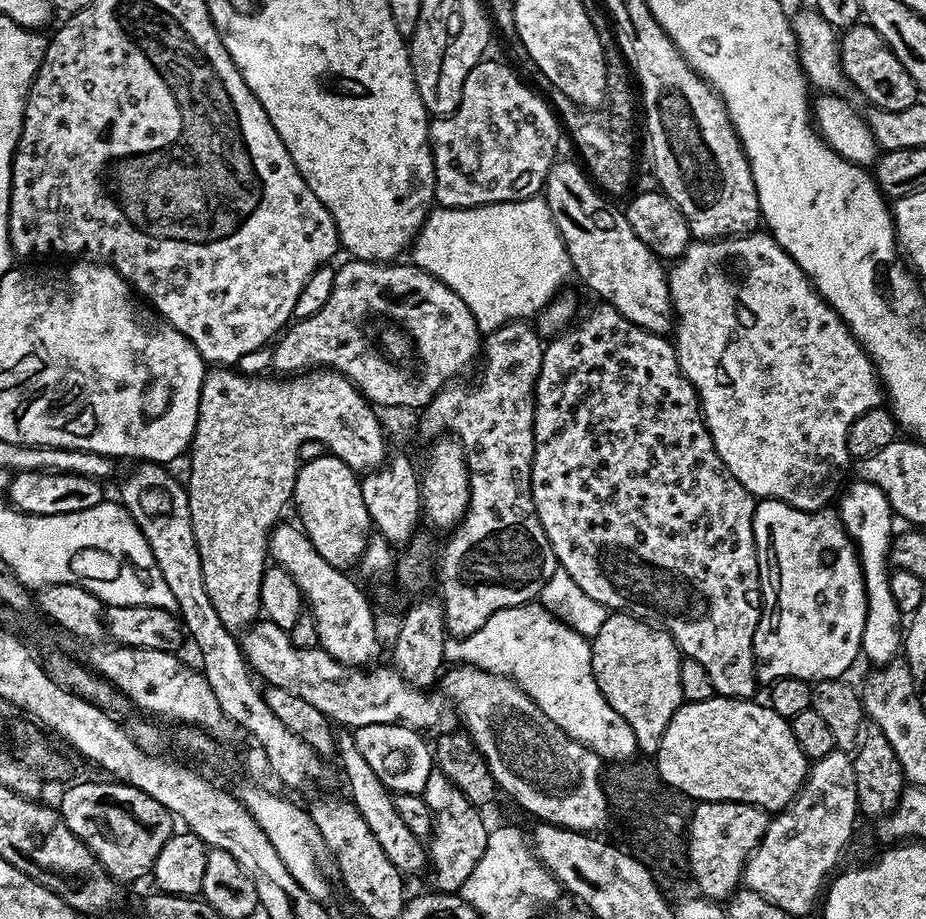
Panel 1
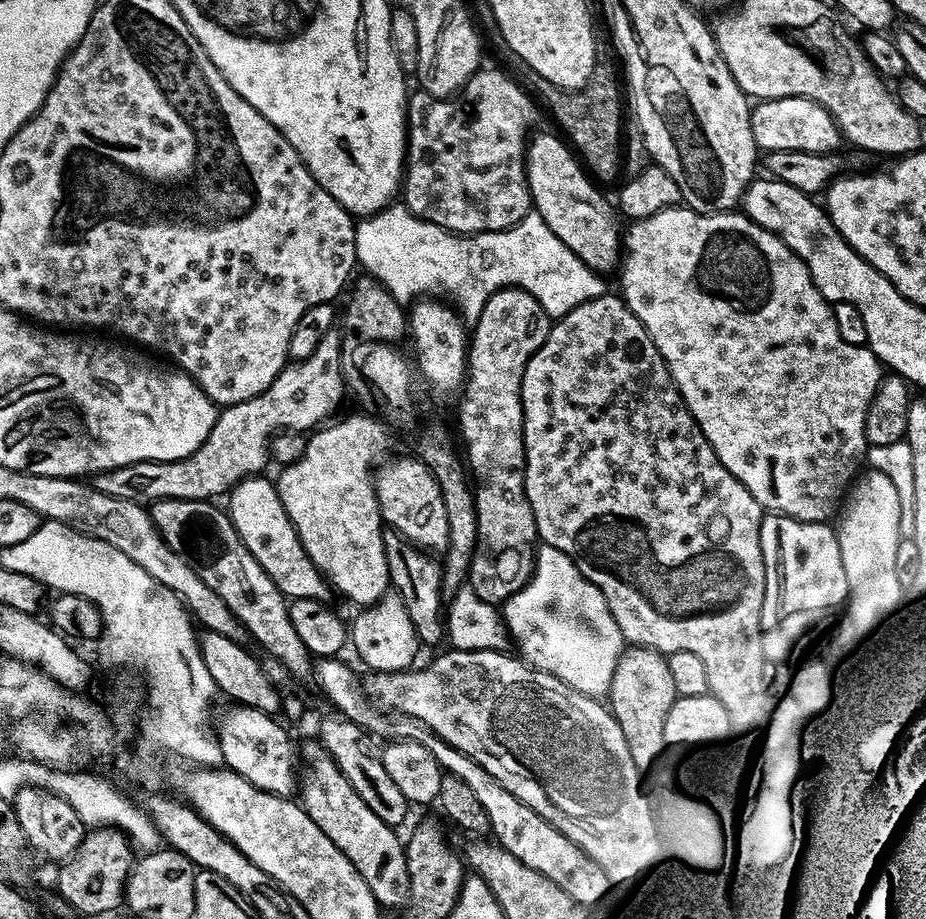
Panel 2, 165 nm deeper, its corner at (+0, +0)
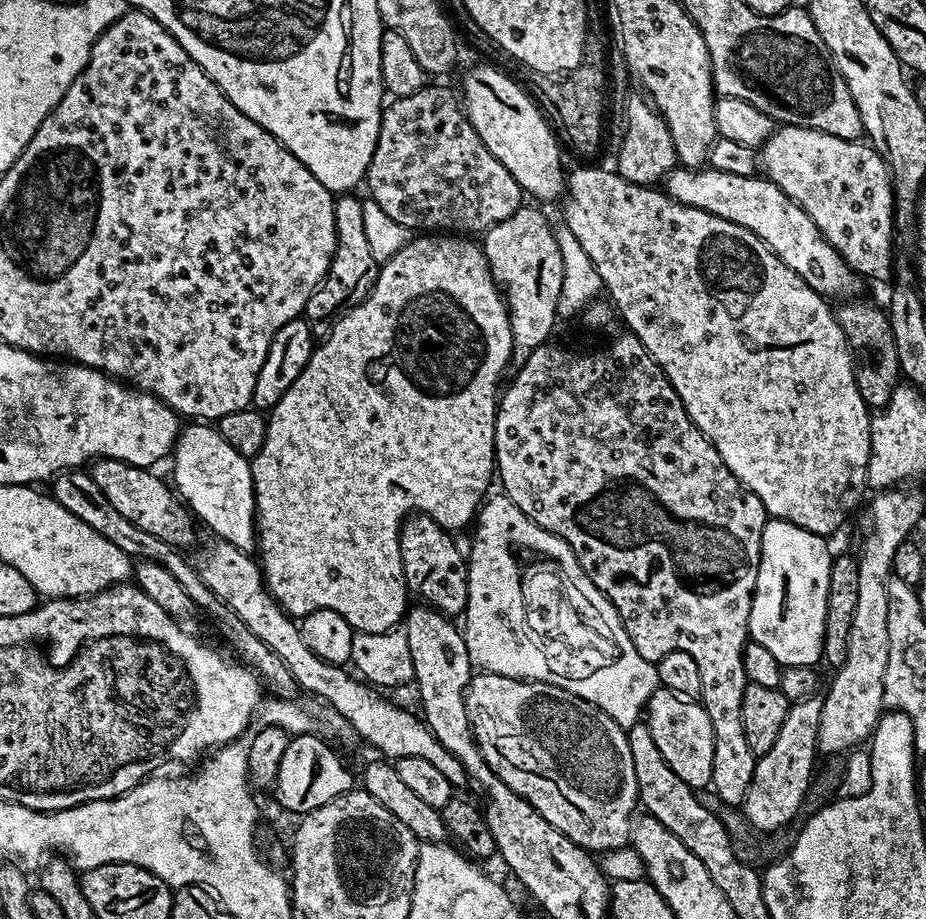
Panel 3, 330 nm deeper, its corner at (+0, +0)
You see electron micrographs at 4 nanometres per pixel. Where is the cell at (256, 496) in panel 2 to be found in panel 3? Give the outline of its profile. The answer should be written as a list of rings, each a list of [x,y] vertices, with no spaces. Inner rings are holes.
[[[211,423],[189,424],[192,424],[189,428],[188,425],[181,427],[171,457],[172,476],[176,479],[175,491],[188,505],[193,517],[213,532],[213,537],[230,542],[230,546],[238,546],[238,550],[251,553],[257,547],[258,537],[256,495],[250,460],[234,450]]]

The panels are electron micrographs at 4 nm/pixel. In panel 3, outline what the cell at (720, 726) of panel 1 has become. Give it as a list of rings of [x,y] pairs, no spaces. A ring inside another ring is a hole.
[[[659,687],[648,699],[646,705],[646,723],[650,734],[658,745],[662,758],[694,790],[707,785],[712,778],[714,766],[714,730],[706,714],[703,703],[693,702],[683,696],[675,696],[668,689]]]

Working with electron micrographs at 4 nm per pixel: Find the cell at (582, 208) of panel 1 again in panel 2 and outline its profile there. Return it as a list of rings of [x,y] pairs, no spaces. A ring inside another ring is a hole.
[[[544,132],[541,136],[533,135],[528,142],[526,167],[528,188],[532,192],[532,208],[544,219],[546,226],[550,226],[550,230],[554,230],[554,234],[558,234],[558,238],[562,238],[562,242],[566,242],[566,246],[570,246],[570,250],[578,254],[585,266],[601,274],[615,273],[622,260],[622,224],[620,228],[619,222],[616,221],[617,213],[614,208],[612,213],[607,198],[595,188],[597,185],[590,179],[589,173],[582,167],[573,149],[559,135],[556,136]]]

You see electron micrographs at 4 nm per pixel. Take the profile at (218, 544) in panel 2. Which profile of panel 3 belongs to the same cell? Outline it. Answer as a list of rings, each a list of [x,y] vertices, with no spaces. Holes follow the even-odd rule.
[[[103,458],[91,465],[92,481],[106,494],[110,506],[122,514],[134,526],[146,530],[146,534],[154,534],[154,538],[162,538],[162,542],[172,545],[177,550],[185,550],[196,540],[197,521],[189,507],[180,499],[171,487],[168,488],[155,476],[155,471],[139,468],[121,460],[105,460]]]

